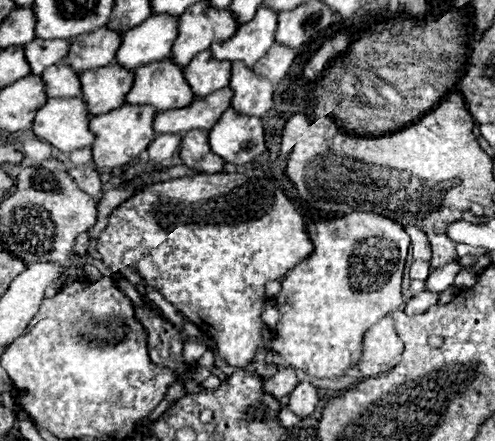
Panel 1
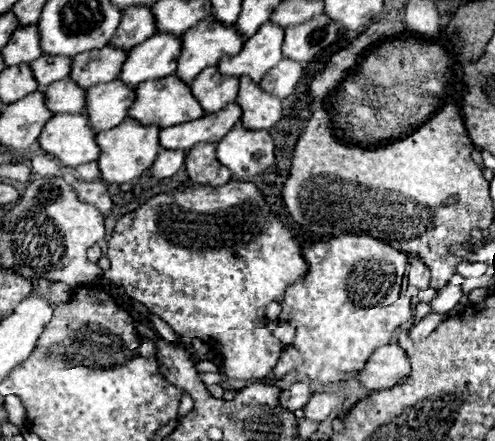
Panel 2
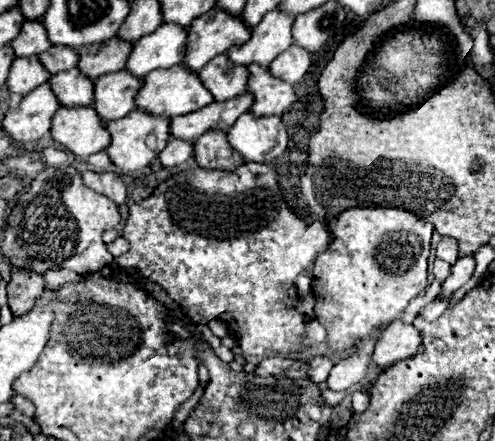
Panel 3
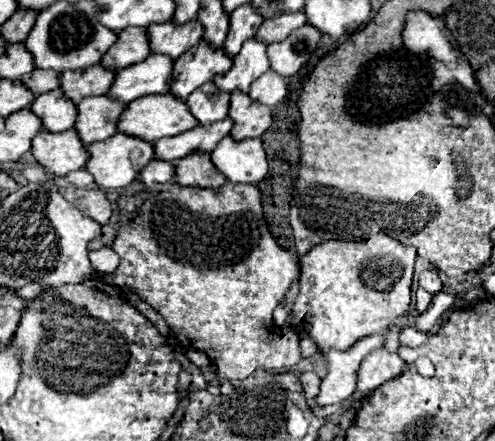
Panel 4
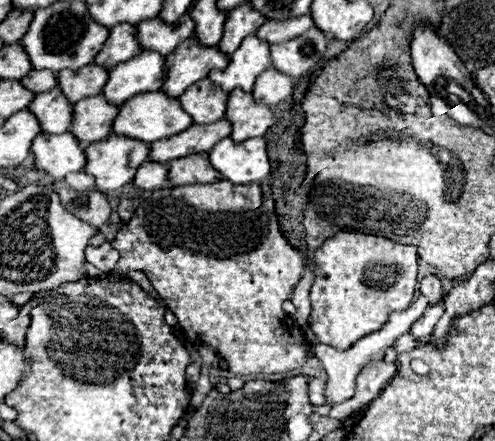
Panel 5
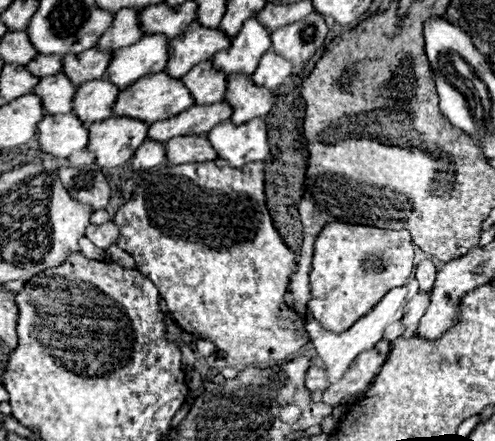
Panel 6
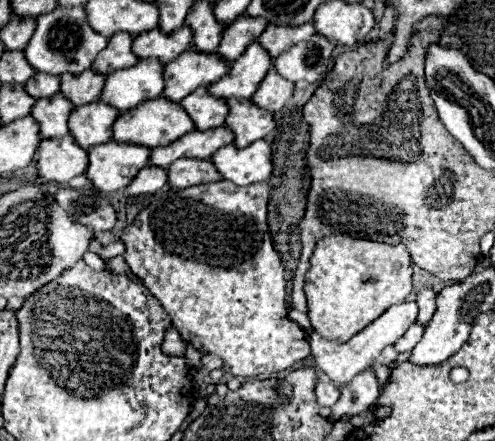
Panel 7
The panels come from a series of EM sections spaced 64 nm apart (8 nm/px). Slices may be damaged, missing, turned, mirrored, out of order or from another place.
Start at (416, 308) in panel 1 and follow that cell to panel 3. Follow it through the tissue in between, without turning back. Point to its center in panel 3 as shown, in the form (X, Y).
(437, 309)

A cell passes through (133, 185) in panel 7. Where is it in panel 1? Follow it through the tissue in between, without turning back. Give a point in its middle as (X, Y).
(163, 147)

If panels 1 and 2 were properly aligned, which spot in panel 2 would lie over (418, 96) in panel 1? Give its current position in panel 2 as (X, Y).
(413, 115)

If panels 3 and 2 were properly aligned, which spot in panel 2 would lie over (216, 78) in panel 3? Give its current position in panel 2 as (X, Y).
(204, 94)

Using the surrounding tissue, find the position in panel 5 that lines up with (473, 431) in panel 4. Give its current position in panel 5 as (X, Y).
(466, 431)

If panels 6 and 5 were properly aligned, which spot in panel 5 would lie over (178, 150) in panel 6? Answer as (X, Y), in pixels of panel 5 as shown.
(178, 174)

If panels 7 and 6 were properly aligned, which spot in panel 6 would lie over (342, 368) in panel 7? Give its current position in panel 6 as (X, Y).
(342, 351)

